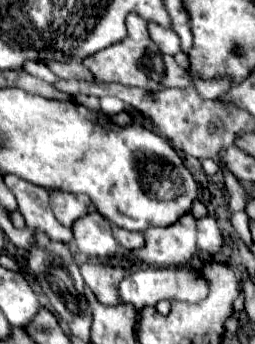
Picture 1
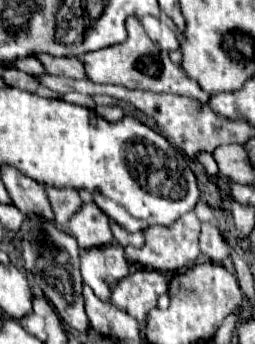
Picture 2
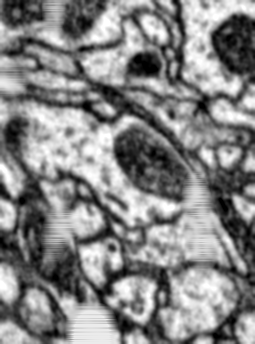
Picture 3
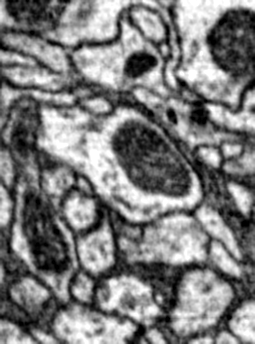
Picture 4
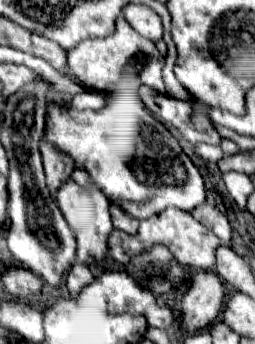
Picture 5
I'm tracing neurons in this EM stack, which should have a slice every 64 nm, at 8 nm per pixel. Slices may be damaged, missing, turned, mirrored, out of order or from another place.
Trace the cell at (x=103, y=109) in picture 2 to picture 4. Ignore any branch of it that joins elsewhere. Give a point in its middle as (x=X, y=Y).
(x=100, y=105)

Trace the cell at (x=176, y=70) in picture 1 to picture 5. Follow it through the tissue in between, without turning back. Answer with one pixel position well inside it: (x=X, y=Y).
(x=121, y=63)

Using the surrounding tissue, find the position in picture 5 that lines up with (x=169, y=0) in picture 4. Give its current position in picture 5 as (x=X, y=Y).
(x=169, y=0)

